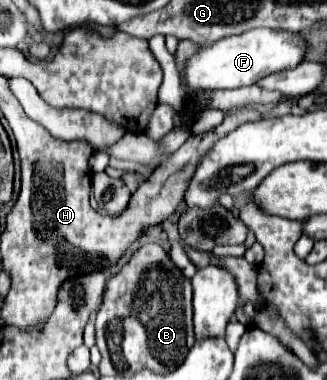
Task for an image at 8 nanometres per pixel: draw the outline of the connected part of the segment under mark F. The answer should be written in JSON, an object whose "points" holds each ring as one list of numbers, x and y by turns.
{"points":[[252,29,242,35,232,35,216,41,214,45,202,47,190,63,186,63,186,83,190,89,238,89,252,85,266,75,286,71,288,67,298,67,308,55,308,45,300,33,290,31,270,31]]}

